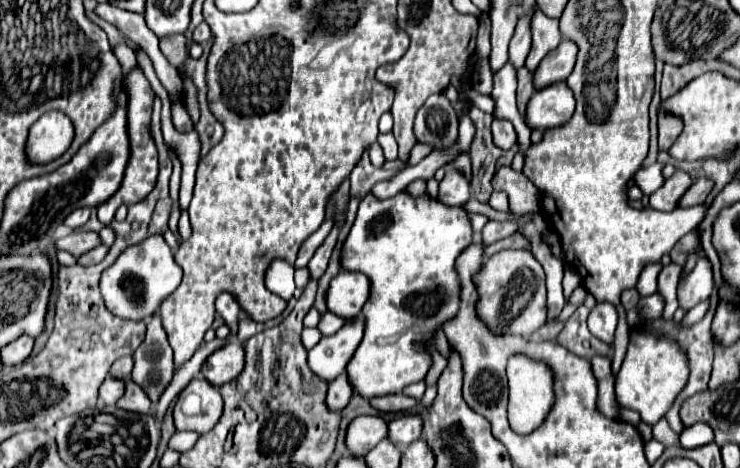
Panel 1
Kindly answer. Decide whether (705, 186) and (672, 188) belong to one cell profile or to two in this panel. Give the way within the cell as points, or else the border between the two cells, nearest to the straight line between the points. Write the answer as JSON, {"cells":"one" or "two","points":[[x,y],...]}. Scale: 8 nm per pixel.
{"cells":"two","points":[[678,206],[680,198],[683,197],[684,192],[686,192],[686,190],[692,185],[693,181]]}

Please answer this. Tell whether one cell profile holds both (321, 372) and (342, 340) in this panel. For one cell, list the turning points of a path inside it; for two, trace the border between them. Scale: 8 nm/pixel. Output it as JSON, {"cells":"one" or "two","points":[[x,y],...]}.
{"cells":"one","points":[[333,362],[335,346]]}

